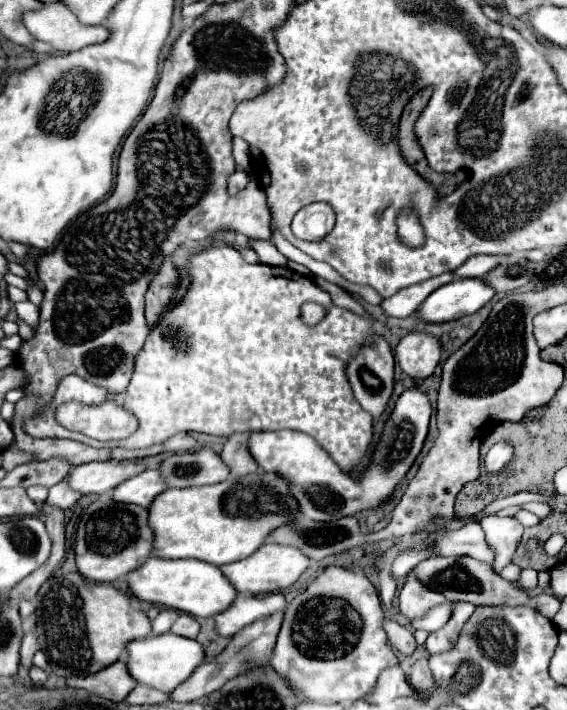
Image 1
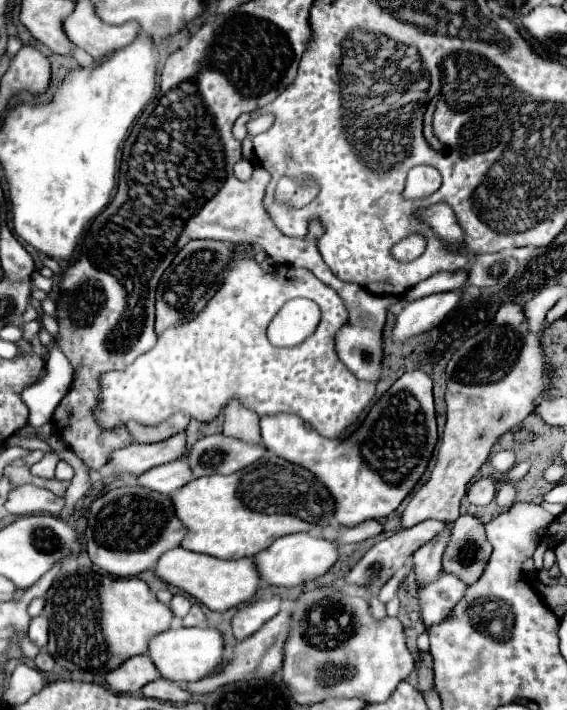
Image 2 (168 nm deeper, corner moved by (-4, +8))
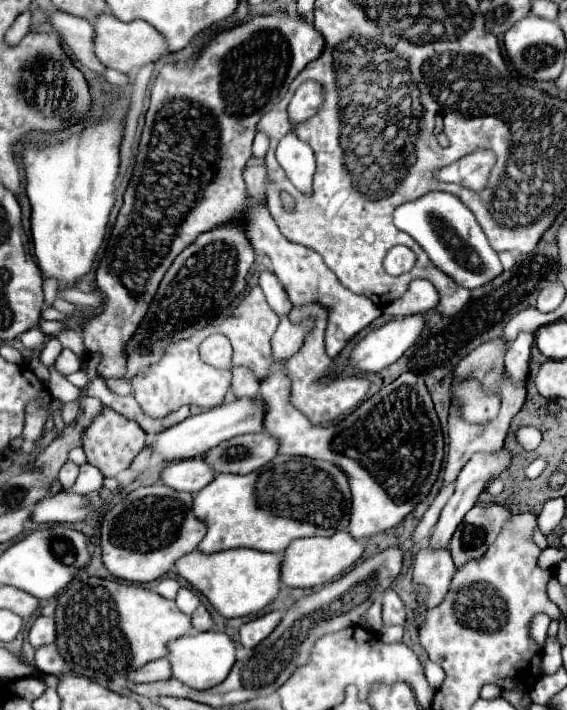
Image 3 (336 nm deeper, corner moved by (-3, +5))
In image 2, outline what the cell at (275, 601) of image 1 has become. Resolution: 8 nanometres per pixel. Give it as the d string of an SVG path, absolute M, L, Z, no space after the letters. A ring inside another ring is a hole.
M278 595L270 599L258 599L240 607L232 617L234 637L238 641L244 641L252 633L256 633L268 619L272 619L280 611L280 607L282 607L282 599Z

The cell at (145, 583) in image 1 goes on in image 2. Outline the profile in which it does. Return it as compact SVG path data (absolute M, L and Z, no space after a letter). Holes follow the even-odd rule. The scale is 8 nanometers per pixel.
M182 547L166 551L158 559L154 573L168 585L186 591L188 595L192 595L194 599L198 599L212 611L226 611L226 609L232 609L232 607L238 607L238 605L250 601L250 597L254 595L254 591L258 589L258 583L260 583L258 571L250 557L236 559L236 561L224 561L224 559L216 559L216 557L210 557L204 553L186 551Z

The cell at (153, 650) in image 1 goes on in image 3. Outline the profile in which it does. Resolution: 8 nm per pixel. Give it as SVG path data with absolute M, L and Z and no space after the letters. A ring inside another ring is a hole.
M197 632L189 636L181 636L179 640L173 640L169 646L169 662L173 668L173 676L181 680L183 684L195 688L195 690L207 690L211 686L217 686L227 678L231 666L235 664L235 642L225 632Z

